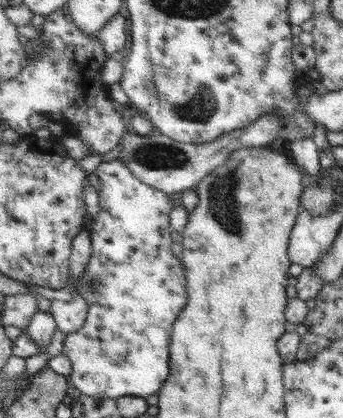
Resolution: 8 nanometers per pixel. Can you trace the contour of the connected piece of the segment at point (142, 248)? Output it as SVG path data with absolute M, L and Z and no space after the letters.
M117 157L113 161L102 161L95 173L102 181L99 190L100 214L91 225L92 257L87 271L74 288L87 299L89 313L84 326L75 333L62 336L62 354L71 361L69 379L80 393L100 398L140 397L158 394L171 373L171 330L188 302L188 278L184 261L174 256L172 246L172 209L177 199L165 192L144 184Z

